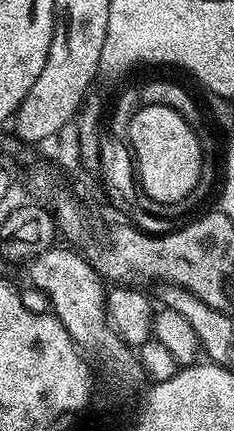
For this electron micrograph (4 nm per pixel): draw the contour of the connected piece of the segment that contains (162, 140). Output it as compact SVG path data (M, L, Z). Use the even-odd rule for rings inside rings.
M143 105L136 109L129 123L126 140L131 146L139 188L148 202L159 207L175 207L196 186L203 161L200 134L177 111Z

